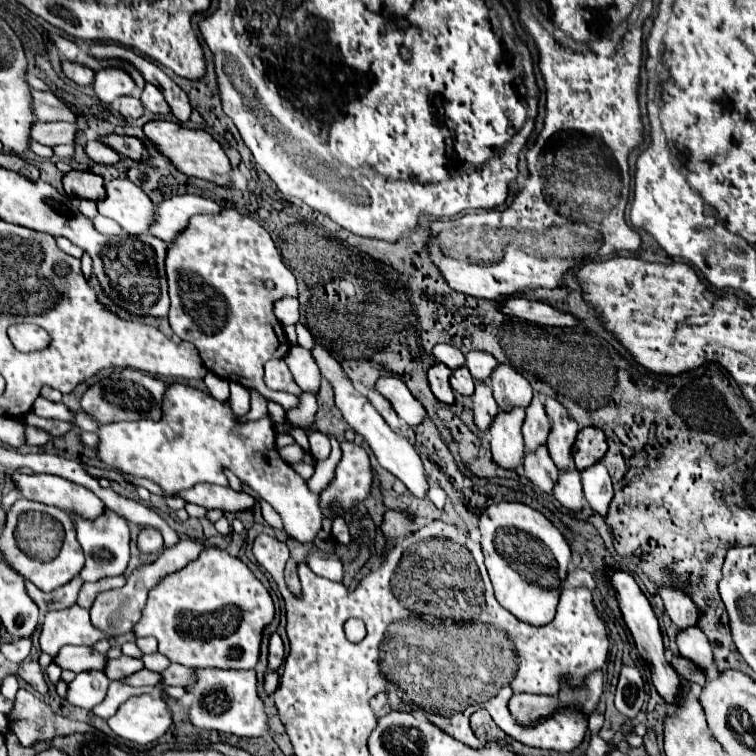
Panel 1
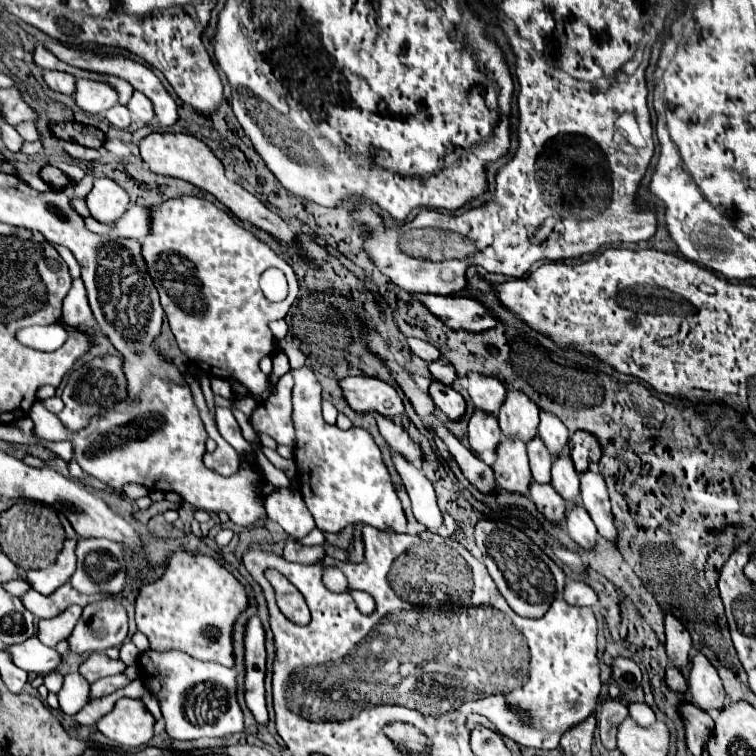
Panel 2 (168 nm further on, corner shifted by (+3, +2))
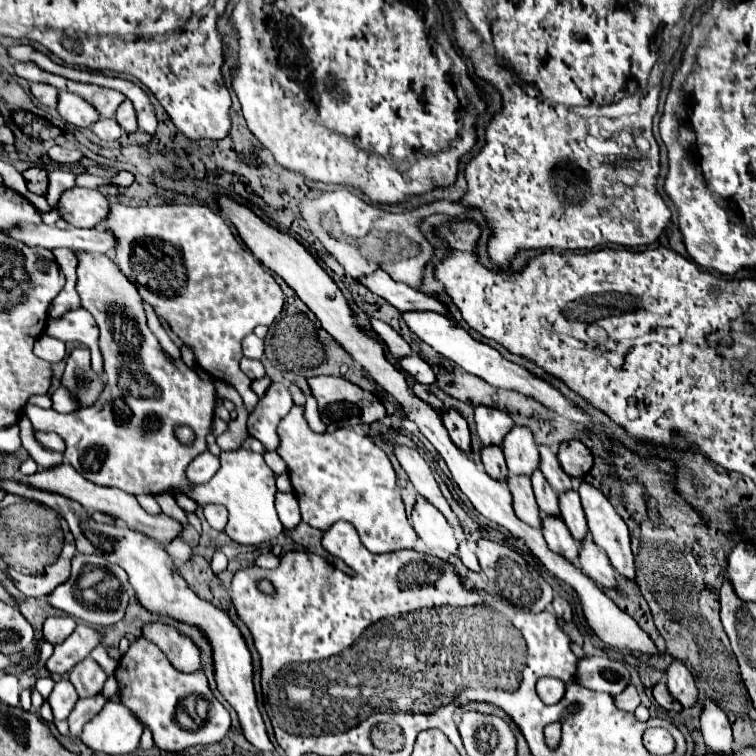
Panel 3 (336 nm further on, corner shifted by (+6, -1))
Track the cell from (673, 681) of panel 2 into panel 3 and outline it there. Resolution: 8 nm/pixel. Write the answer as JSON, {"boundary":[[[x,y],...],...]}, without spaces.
{"boundary":[[[658,682],[656,686],[654,686],[654,698],[656,698],[656,702],[662,706],[662,708],[666,708],[666,710],[672,710],[672,712],[680,712],[682,708],[680,708],[680,702],[676,702],[674,698],[672,698],[672,694],[670,694],[670,690],[668,690],[668,686],[664,684],[664,682]]]}

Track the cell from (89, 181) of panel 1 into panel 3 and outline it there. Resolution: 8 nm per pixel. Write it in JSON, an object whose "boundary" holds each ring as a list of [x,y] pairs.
{"boundary":[[[28,168],[28,170],[24,172],[24,178],[26,178],[26,184],[28,184],[28,190],[30,190],[30,192],[40,194],[40,196],[46,194],[48,174],[46,174],[44,168]]]}

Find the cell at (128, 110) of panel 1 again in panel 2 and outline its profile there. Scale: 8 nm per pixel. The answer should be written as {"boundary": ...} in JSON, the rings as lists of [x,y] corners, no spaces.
{"boundary":[[[115,105],[115,107],[111,107],[111,109],[105,113],[105,119],[107,119],[113,127],[117,127],[117,129],[127,129],[129,123],[131,123],[131,113],[129,113],[129,109],[123,107],[123,105]]]}

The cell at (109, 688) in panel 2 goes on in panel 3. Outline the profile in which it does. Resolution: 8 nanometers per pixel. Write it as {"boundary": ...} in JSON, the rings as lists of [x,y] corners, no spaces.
{"boundary":[[[102,692],[94,694],[92,698],[80,698],[72,710],[72,714],[68,716],[68,724],[70,724],[70,736],[80,736],[80,730],[82,726],[92,718],[96,716],[104,704],[106,704],[106,696]]]}

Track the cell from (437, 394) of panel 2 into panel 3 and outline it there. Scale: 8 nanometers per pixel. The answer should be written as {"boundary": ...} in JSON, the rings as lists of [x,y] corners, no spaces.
{"boundary":[[[456,408],[442,410],[442,422],[444,422],[452,442],[456,442],[456,446],[460,450],[470,452],[470,430],[468,430],[468,424],[466,424],[464,416]]]}

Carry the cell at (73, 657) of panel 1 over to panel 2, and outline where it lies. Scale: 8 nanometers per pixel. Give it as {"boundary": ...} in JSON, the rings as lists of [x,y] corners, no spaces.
{"boundary":[[[37,635],[23,641],[21,645],[9,645],[5,647],[5,651],[11,655],[11,661],[17,667],[21,667],[27,673],[35,673],[35,675],[51,673],[61,661],[59,653],[51,647],[45,647]]]}

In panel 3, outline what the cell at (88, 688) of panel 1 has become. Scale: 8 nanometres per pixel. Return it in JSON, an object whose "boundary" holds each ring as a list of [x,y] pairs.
{"boundary":[[[60,678],[52,694],[48,696],[48,702],[52,706],[54,720],[66,720],[68,714],[72,712],[72,706],[78,702],[76,688],[72,686],[72,682],[68,682],[68,678]]]}

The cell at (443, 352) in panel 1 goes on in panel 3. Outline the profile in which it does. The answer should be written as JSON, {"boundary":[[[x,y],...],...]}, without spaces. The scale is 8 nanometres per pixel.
{"boundary":[[[372,320],[372,330],[376,332],[376,336],[388,346],[388,350],[396,356],[396,358],[404,358],[404,354],[412,354],[410,344],[400,338],[400,334],[396,334],[386,322],[380,320]]]}

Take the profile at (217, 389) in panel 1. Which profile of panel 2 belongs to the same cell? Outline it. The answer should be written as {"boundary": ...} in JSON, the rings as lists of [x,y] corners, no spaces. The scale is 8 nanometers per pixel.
{"boundary":[[[217,407],[215,412],[215,420],[218,430],[222,437],[239,453],[248,453],[247,455],[254,455],[255,451],[243,436],[241,429],[231,413],[231,409],[225,407]]]}

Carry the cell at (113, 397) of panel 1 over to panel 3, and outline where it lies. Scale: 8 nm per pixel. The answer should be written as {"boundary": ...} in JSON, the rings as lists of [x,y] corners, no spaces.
{"boundary":[[[76,348],[70,354],[62,384],[66,390],[74,392],[74,396],[78,398],[78,406],[92,406],[92,402],[96,402],[96,398],[102,394],[104,372],[96,374],[92,370],[88,348]]]}

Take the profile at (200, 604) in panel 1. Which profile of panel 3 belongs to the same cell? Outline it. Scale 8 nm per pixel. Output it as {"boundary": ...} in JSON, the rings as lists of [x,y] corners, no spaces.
{"boundary":[[[150,622],[142,626],[142,638],[154,642],[178,670],[196,672],[202,668],[200,648],[178,628],[162,622]]]}

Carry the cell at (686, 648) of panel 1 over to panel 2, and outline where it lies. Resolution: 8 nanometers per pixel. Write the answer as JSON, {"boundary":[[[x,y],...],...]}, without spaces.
{"boundary":[[[699,653],[693,655],[691,671],[689,671],[689,687],[691,687],[693,703],[701,711],[719,713],[723,711],[723,707],[727,707],[727,693],[723,689],[723,683],[705,655]]]}

